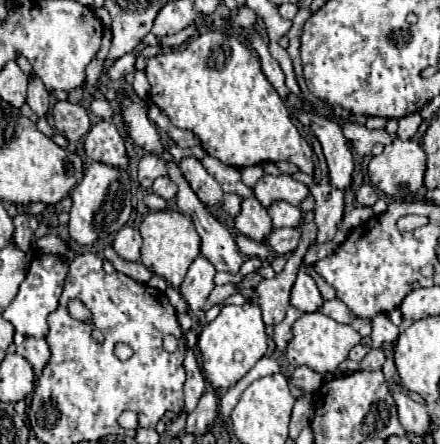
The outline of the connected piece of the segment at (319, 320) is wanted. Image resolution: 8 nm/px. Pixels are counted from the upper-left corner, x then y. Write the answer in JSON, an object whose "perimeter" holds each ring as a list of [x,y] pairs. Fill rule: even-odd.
{"perimeter":[[[311,312],[295,320],[291,328],[291,340],[287,342],[287,348],[285,348],[285,358],[289,360],[289,364],[297,368],[307,366],[315,372],[325,374],[325,372],[333,372],[347,358],[349,350],[359,342],[361,342],[361,336],[351,326],[339,324],[321,312]]]}

